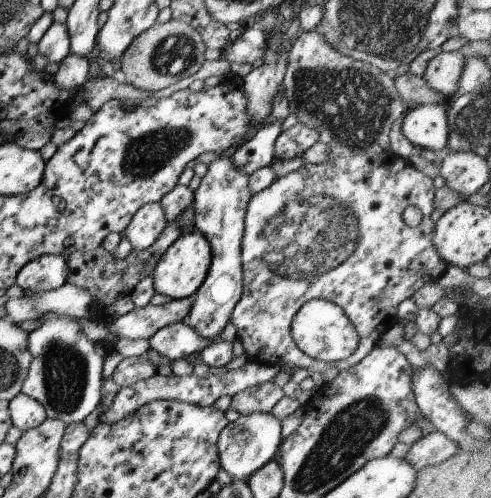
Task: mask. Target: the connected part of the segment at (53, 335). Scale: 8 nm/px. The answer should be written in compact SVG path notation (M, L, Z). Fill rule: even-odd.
M47 312L38 319L41 324L27 333L27 350L31 354L31 362L20 391L43 406L46 418L61 420L66 425L82 422L101 400L101 368L104 356L95 344L87 339L73 316L57 316L53 312Z

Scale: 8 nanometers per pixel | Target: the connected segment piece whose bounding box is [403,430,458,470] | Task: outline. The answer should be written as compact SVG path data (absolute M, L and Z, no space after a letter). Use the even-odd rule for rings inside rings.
M433 431L410 445L403 460L411 464L415 470L425 466L435 466L455 454L458 446L443 434Z

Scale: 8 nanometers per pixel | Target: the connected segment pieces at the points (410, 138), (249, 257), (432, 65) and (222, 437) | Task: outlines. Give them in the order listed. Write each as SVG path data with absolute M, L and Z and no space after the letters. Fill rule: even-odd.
M426 104L408 108L401 117L403 138L412 147L440 150L447 144L446 104Z
M389 150L382 152L365 152L357 153L349 158L327 159L319 164L304 164L297 170L289 172L285 176L277 177L267 188L254 193L252 198L247 201L244 220L242 240L240 242L240 262L242 270L242 290L237 300L237 304L231 311L229 322L233 324L236 332L236 339L241 342L244 348L244 354L248 360L257 361L261 364L277 366L281 368L311 368L312 358L309 358L304 352L301 352L295 343L290 339L290 322L293 315L303 304L311 299L323 299L336 304L343 309L345 316L351 321L355 332L359 337L359 345L353 351L351 356L345 360L340 360L337 365L339 369L348 369L350 366L357 364L364 356L367 356L375 346L380 336L389 330L393 324L399 322L396 315L396 309L406 299L420 287L427 283L435 283L445 272L447 265L435 252L431 236L433 236L433 226L431 222L431 212L433 212L433 194L435 187L425 174L416 170L410 163L399 156L391 154ZM407 206L416 206L421 211L421 222L415 228L409 228L402 219L403 210Z
M441 51L427 62L422 77L431 90L452 99L457 92L457 82L464 64L459 51Z
M252 411L251 414L239 415L236 420L228 422L223 430L219 431L216 442L217 460L231 479L246 481L257 468L269 462L282 441L279 435L280 420L270 412Z

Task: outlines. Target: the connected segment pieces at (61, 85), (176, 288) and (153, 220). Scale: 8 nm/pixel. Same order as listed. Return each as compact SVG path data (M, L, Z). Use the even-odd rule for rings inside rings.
M69 52L63 60L60 60L57 72L51 76L53 84L59 90L76 90L86 80L88 62L88 57Z
M192 228L182 232L161 254L155 268L151 271L154 292L169 296L171 300L183 299L195 294L207 274L210 260L211 248L203 238L203 234L199 234L199 231Z
M147 203L138 208L125 227L125 238L132 250L145 250L157 240L157 236L166 227L161 205Z

